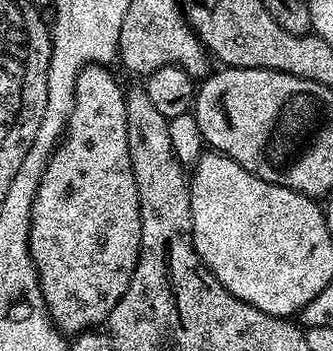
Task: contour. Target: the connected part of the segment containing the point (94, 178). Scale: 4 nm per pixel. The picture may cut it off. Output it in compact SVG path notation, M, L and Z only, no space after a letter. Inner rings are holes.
M87 65L78 75L68 127L48 160L32 204L28 246L40 277L40 290L48 305L48 313L57 329L65 335L92 331L107 322L118 299L122 299L126 287L130 287L140 254L140 208L138 187L130 163L126 93L123 88L120 90L110 70L103 65Z

